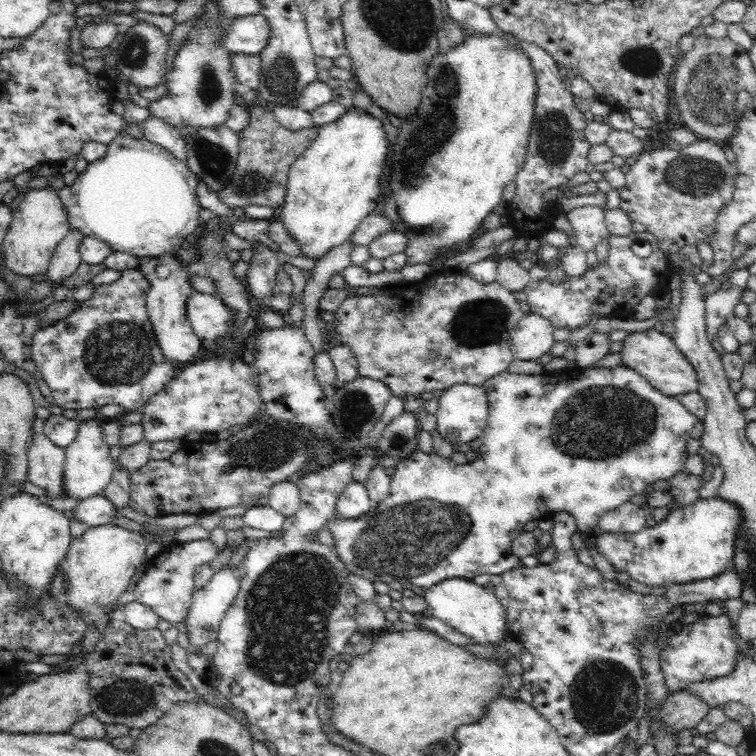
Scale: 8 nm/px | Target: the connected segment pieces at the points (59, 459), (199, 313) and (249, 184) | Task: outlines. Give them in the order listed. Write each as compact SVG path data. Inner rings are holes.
M35 420L32 444L26 454L26 478L43 490L41 496L45 500L51 501L66 496L63 483L65 454L47 437L44 427L44 421Z
M196 291L187 304L188 321L198 338L206 343L230 337L230 334L233 334L236 340L242 341L258 330L253 315L248 315L244 321L236 323L234 313L218 297Z
M256 104L249 109L248 126L239 132L239 157L227 187L219 192L220 200L232 208L243 208L251 204L272 206L280 209L285 201L287 182L292 163L316 138L317 127L302 132L292 132L280 124L267 105Z

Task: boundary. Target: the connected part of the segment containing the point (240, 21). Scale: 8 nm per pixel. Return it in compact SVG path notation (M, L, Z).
M265 16L236 17L225 28L223 46L232 54L261 55L270 35L271 28Z

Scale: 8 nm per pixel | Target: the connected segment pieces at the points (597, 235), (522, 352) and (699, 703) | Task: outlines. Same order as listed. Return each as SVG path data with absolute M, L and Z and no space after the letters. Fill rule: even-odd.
M596 205L573 208L565 212L575 228L573 244L589 252L594 251L603 239L608 238L610 232L605 221L605 212L606 209Z
M536 313L524 314L512 331L511 349L514 359L538 360L551 352L554 328L552 324Z
M688 690L672 692L664 700L657 720L674 733L684 728L694 730L710 709L711 706Z

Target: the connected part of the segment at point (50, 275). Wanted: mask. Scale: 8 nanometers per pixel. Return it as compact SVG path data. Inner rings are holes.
M78 228L68 231L55 250L55 256L48 266L46 281L59 282L77 272L77 268L83 264L80 244L84 237L85 234Z

